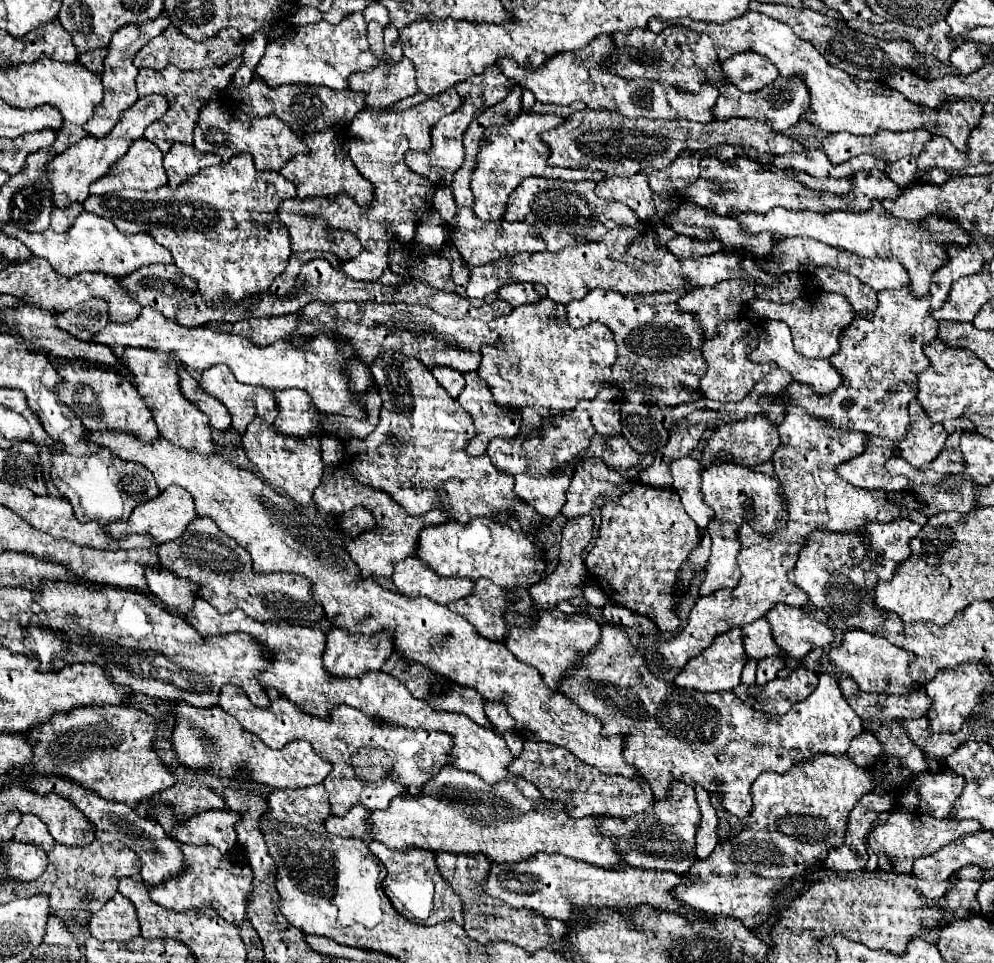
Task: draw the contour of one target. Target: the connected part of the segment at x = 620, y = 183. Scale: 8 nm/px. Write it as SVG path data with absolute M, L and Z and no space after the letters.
M644 172L634 174L630 178L618 178L618 176L606 178L596 184L594 192L598 192L600 198L626 204L644 222L650 222L650 216L656 214L652 190L648 186L648 176Z

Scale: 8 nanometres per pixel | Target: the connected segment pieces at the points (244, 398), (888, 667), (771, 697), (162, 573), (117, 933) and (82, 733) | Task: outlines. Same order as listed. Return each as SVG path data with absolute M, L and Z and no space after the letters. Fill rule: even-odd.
M216 364L212 368L208 368L206 372L202 372L202 380L200 380L200 386L210 392L212 396L216 396L230 412L232 416L232 428L240 434L246 432L248 424L256 418L256 416L262 416L268 424L272 424L278 416L278 406L276 406L276 400L274 400L274 394L266 388L258 388L258 386L248 386L248 384L242 384L238 380L234 380L234 374L230 372L230 368L226 368L224 364Z
M864 630L846 632L842 644L830 650L830 662L838 670L848 674L858 684L858 688L862 688L862 692L882 692L886 696L906 694L906 692L914 692L914 688L922 688L918 686L918 682L910 680L910 674L908 674L910 660L914 660L912 652L906 652L904 648L894 646L886 638L872 636Z
M796 668L786 680L772 680L764 686L746 686L740 684L734 688L734 694L748 702L748 706L768 712L768 714L786 714L792 704L806 700L818 684L818 674L808 668Z
M146 566L146 582L150 594L154 594L168 608L188 614L194 608L194 600L198 598L198 584L190 580L182 580L174 576L168 568L160 568L158 572L152 566Z
M116 892L98 912L92 914L88 930L96 940L102 942L130 942L132 938L140 936L136 910L120 892Z
M82 706L70 714L56 714L50 722L30 730L34 748L32 768L62 774L80 786L98 792L108 802L124 802L130 808L176 784L174 774L152 748L156 720L134 706Z

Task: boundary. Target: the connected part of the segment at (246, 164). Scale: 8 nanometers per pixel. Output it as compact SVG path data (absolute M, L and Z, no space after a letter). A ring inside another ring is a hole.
M238 154L226 164L202 168L176 190L162 186L152 192L122 190L122 194L112 192L104 196L90 196L84 202L84 210L112 220L116 228L126 234L146 232L154 236L158 244L170 250L174 264L198 282L198 290L204 300L244 300L244 296L270 288L272 280L280 276L288 264L292 254L288 230L278 218L274 218L278 206L288 198L296 198L294 182L286 180L280 172L256 170L250 154Z

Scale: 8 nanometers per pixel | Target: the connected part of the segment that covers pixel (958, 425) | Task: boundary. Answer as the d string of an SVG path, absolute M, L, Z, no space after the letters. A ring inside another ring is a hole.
M952 418L952 420L944 420L942 424L950 434L952 432L972 432L972 430L976 430L974 424L968 418Z

